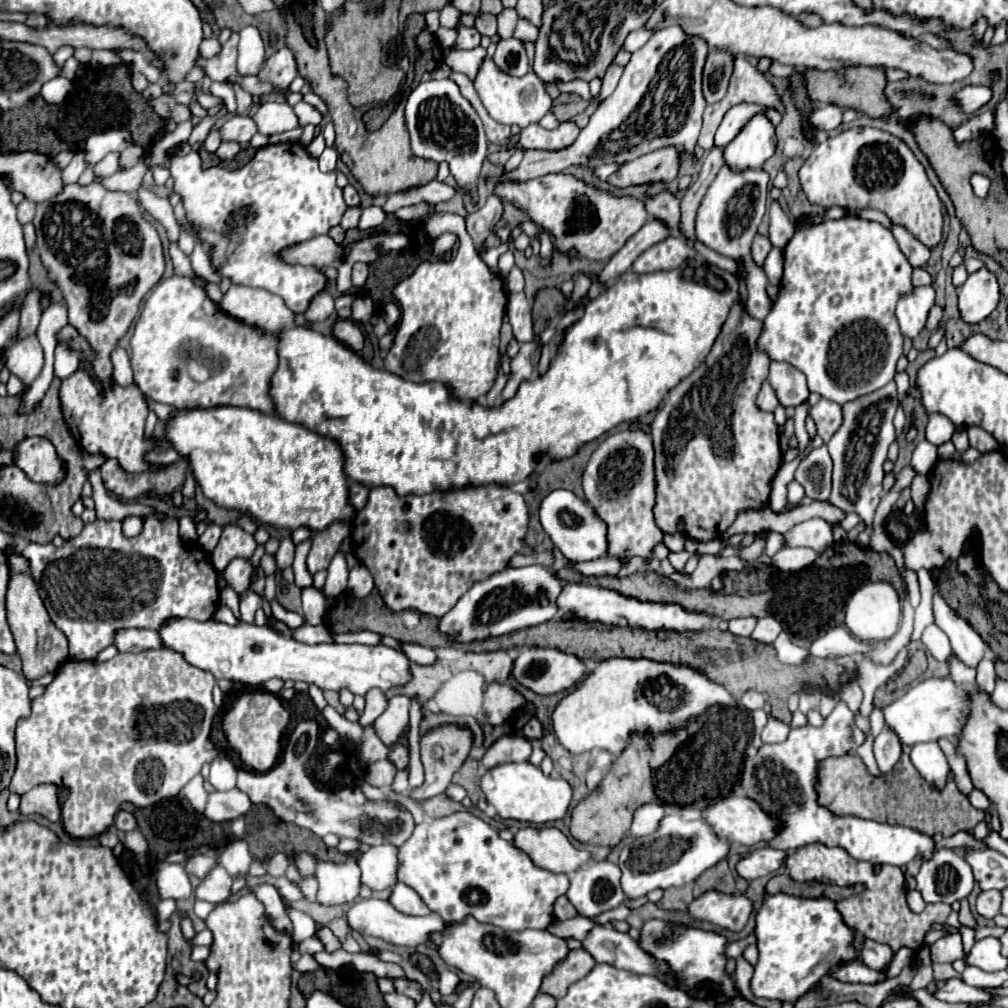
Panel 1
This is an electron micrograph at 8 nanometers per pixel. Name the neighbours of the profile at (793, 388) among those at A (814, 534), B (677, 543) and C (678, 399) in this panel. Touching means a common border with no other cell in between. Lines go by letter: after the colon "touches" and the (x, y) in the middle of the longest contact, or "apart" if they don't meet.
A: apart
B: apart
C: touches (768, 370)

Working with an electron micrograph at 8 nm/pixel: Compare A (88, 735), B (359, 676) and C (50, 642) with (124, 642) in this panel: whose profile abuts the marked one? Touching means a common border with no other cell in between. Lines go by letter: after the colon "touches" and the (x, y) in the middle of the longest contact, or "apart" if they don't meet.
A: touches (141, 651)
B: touches (161, 639)
C: apart

